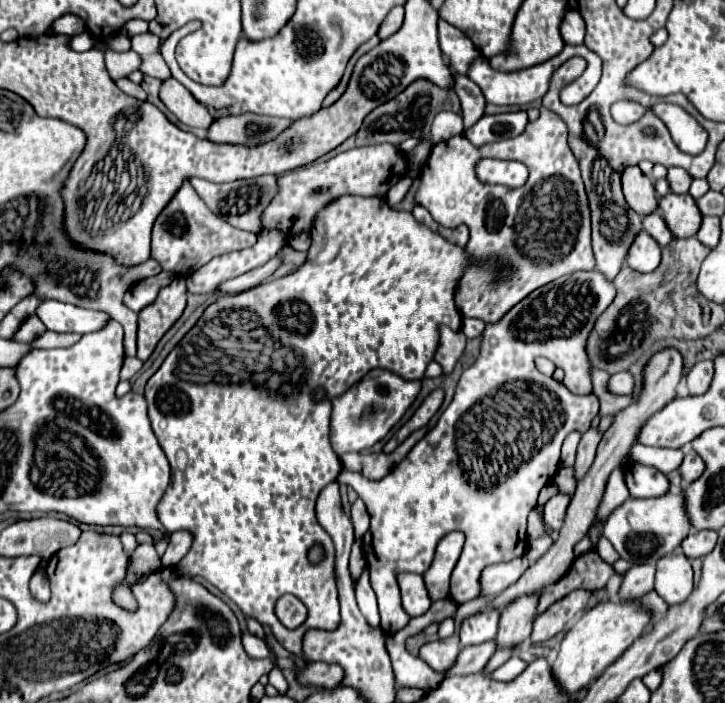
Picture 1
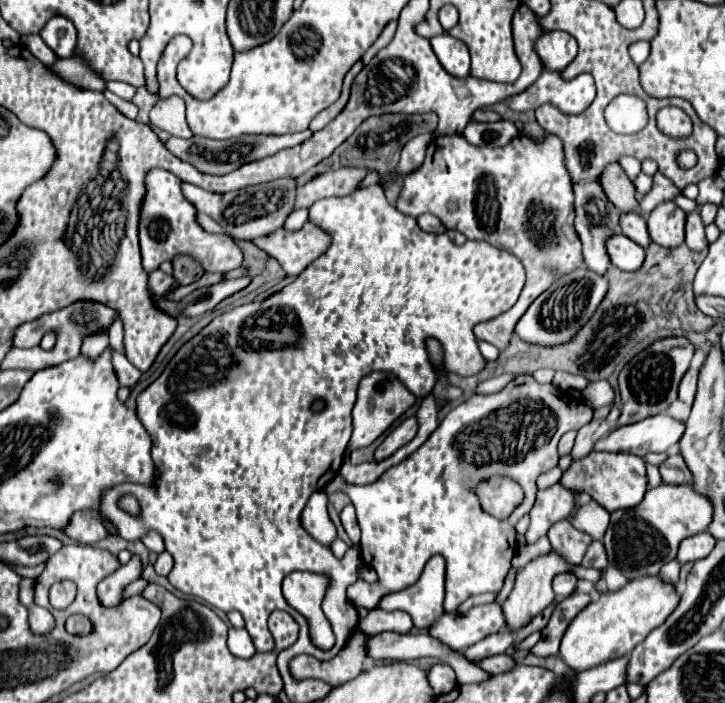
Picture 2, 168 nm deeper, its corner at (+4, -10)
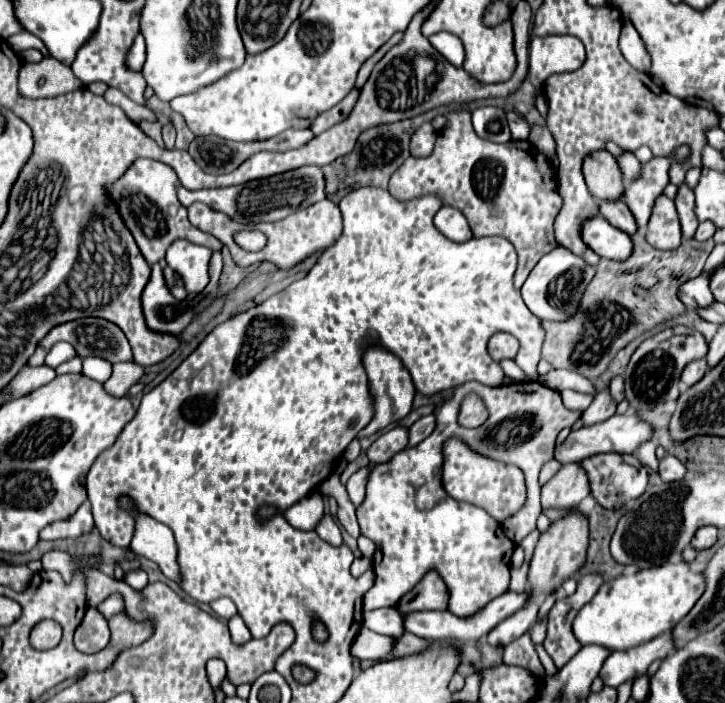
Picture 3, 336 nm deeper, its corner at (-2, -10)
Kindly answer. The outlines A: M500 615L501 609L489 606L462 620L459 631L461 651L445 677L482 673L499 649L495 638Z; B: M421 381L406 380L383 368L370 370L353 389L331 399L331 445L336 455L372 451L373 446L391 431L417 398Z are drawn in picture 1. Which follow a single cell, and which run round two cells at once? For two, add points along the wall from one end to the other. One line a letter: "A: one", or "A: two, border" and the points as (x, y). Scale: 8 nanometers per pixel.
A: two, border (494, 640), (489, 639), (461, 647)
B: one

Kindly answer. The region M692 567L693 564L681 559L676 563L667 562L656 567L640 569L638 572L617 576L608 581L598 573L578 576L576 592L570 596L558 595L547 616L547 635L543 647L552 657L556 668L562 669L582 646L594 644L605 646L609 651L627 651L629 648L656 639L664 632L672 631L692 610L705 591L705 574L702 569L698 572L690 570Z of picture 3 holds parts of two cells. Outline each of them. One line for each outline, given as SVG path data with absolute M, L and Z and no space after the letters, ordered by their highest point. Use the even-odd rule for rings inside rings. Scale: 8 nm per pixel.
M681 559L676 563L665 563L656 567L640 569L629 575L617 576L602 583L592 600L588 601L575 616L572 629L578 642L582 646L598 645L609 648L609 651L627 651L639 644L672 631L680 620L684 619L692 610L696 601L702 597L705 591L705 574L702 569L698 572L690 570L693 564Z
M590 573L578 576L577 582L576 592L570 596L558 595L547 616L547 635L543 647L558 669L562 669L582 649L572 629L573 621L578 611L592 600L605 579L602 574Z

